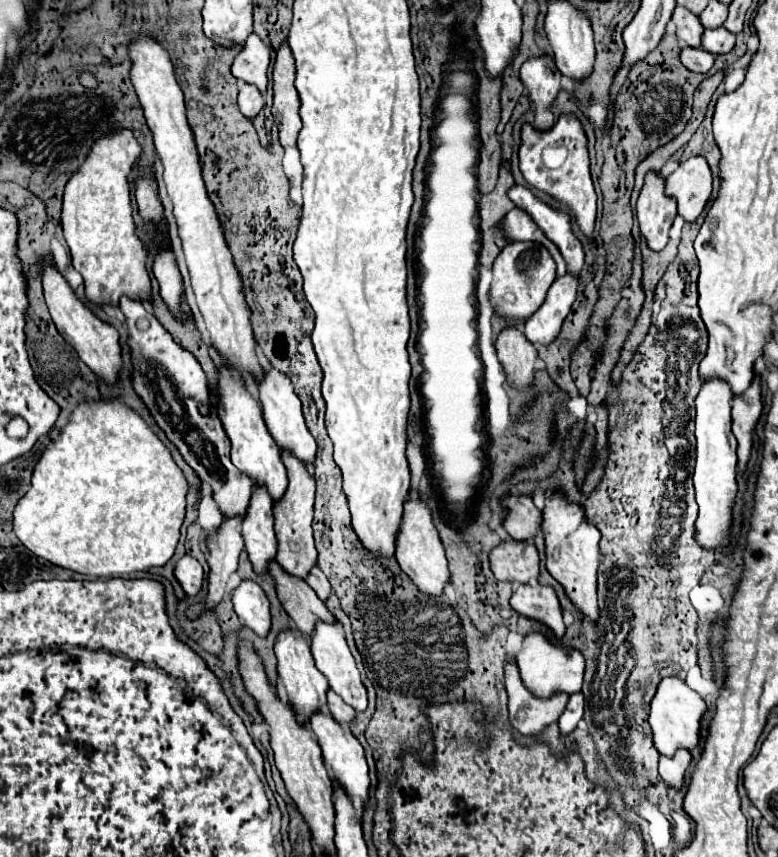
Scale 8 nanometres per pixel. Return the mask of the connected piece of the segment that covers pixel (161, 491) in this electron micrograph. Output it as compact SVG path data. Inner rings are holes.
M118 398L84 400L72 412L70 422L60 432L60 438L50 442L46 450L42 452L40 460L36 462L36 468L32 474L32 486L14 508L14 534L36 556L48 560L54 566L68 568L78 574L86 574L94 578L114 578L114 576L124 576L124 574L138 572L138 570L150 570L154 566L164 566L176 550L176 544L180 538L180 526L184 522L184 512L186 512L186 494L188 494L188 482L186 482L184 472L176 466L166 444L156 436L156 432L146 424L146 420L138 412L134 412L130 406L126 406Z

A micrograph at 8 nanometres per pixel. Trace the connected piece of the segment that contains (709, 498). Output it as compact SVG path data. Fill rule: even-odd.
M720 378L704 380L702 390L696 396L696 474L692 480L700 508L696 520L696 538L704 548L718 548L730 540L728 526L736 496L736 438L730 426L732 396L730 384Z

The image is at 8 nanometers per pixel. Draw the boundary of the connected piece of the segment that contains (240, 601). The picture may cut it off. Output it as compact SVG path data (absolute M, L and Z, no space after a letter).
M242 580L240 586L232 594L232 604L240 620L248 628L252 628L258 636L266 636L270 630L270 608L268 608L268 598L264 590L252 582L252 580Z

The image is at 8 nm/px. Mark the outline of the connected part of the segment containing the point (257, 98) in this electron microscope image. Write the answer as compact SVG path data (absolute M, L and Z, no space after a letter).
M240 84L240 94L238 94L238 106L240 112L246 118L256 118L258 112L264 108L264 98L260 90L252 84Z

